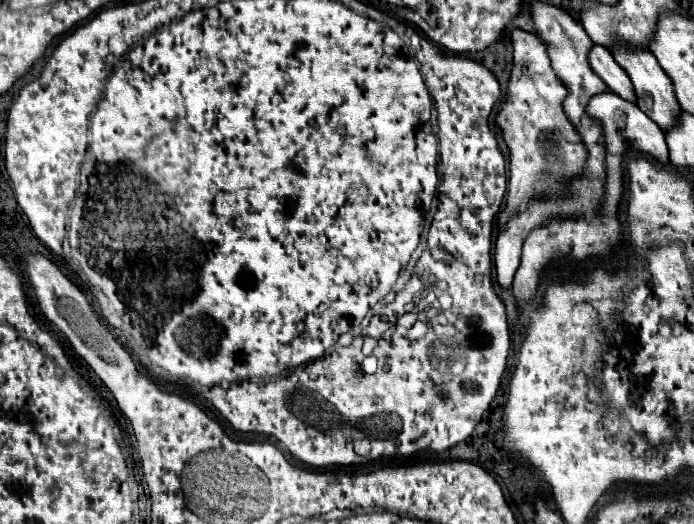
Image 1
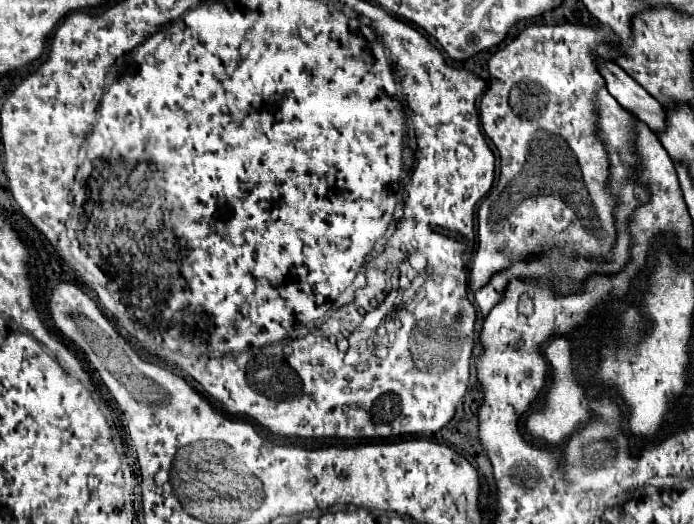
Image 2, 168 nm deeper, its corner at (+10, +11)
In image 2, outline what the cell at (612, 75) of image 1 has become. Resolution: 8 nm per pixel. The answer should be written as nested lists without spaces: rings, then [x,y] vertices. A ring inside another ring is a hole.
[[[600,61],[598,67],[600,67],[602,77],[606,79],[608,93],[612,93],[612,97],[616,97],[616,101],[620,103],[622,109],[632,113],[634,117],[640,117],[640,121],[644,121],[644,125],[648,125],[648,129],[652,129],[652,133],[656,133],[656,129],[664,129],[664,109],[652,95],[648,95],[644,91],[642,85],[638,85],[616,63]]]

